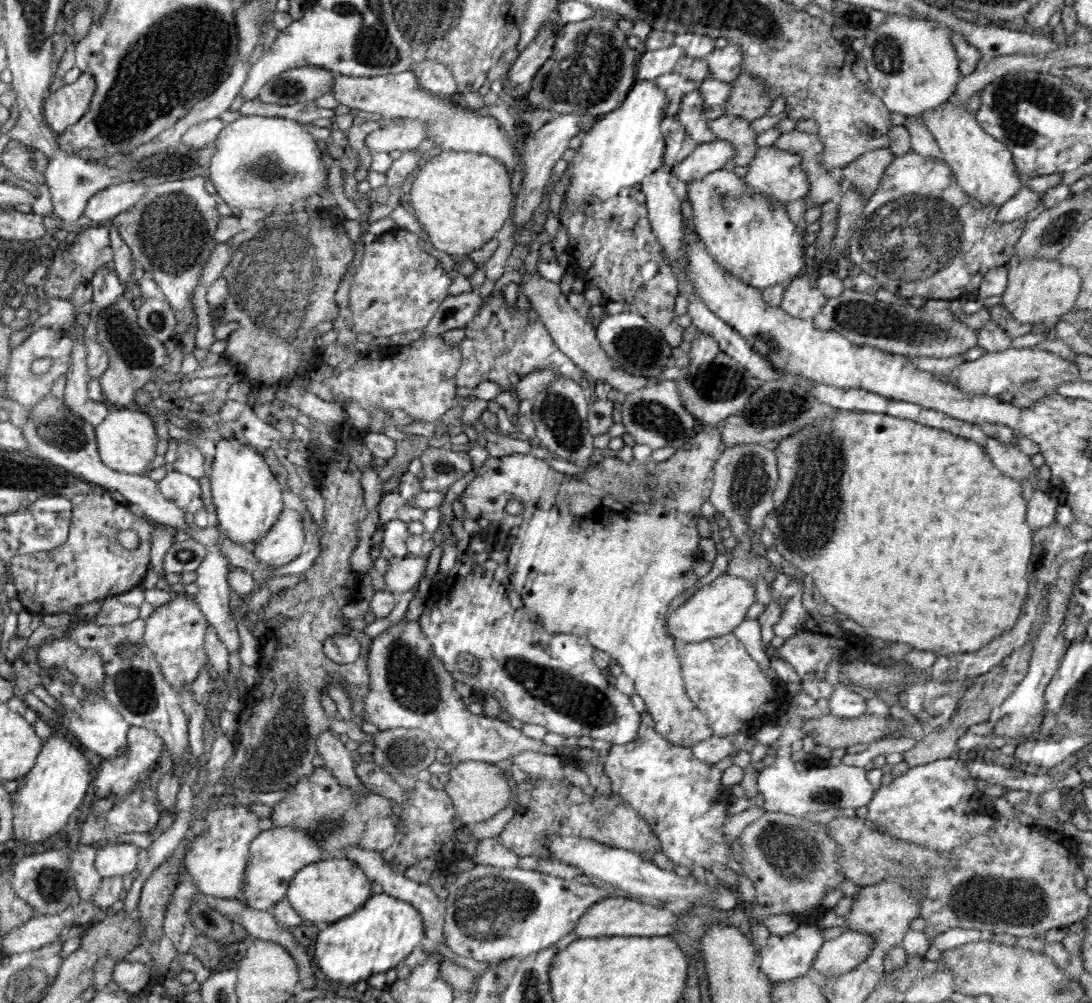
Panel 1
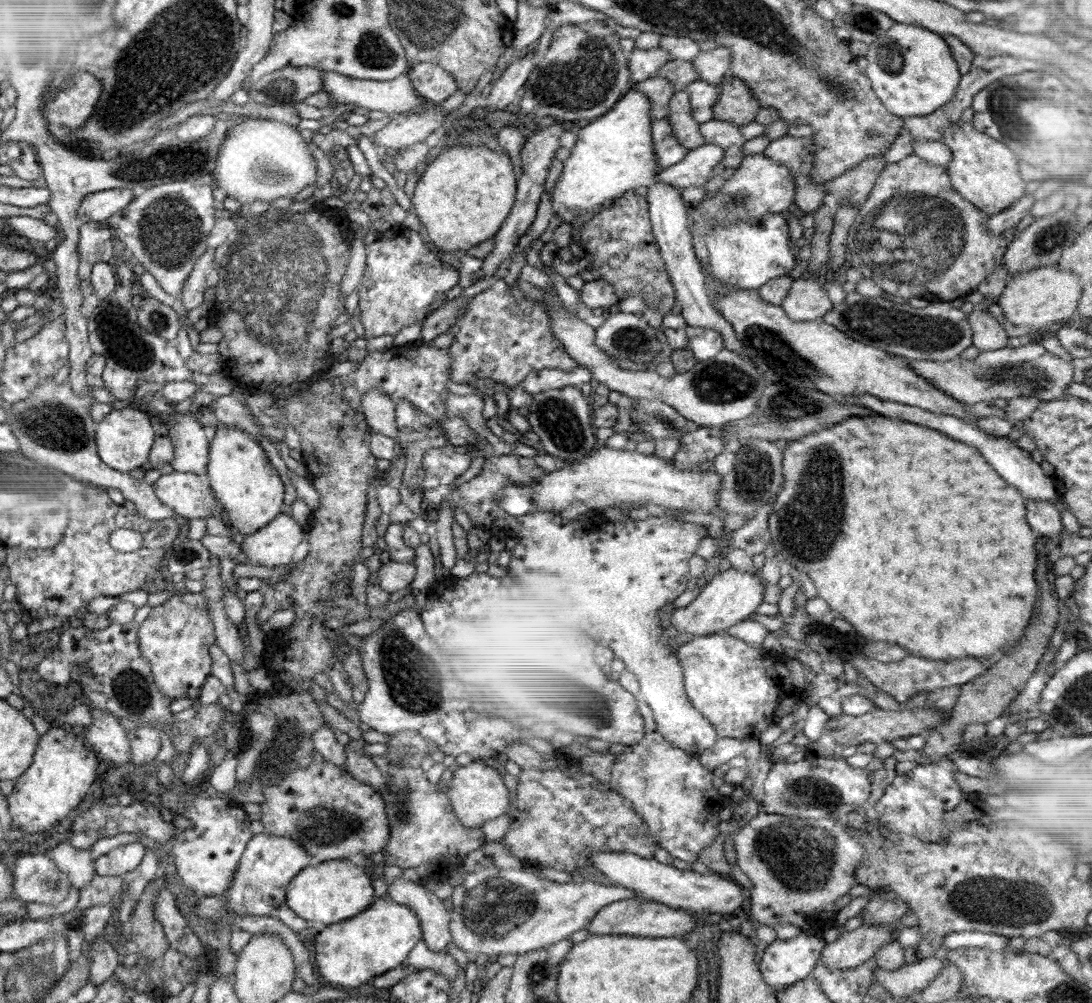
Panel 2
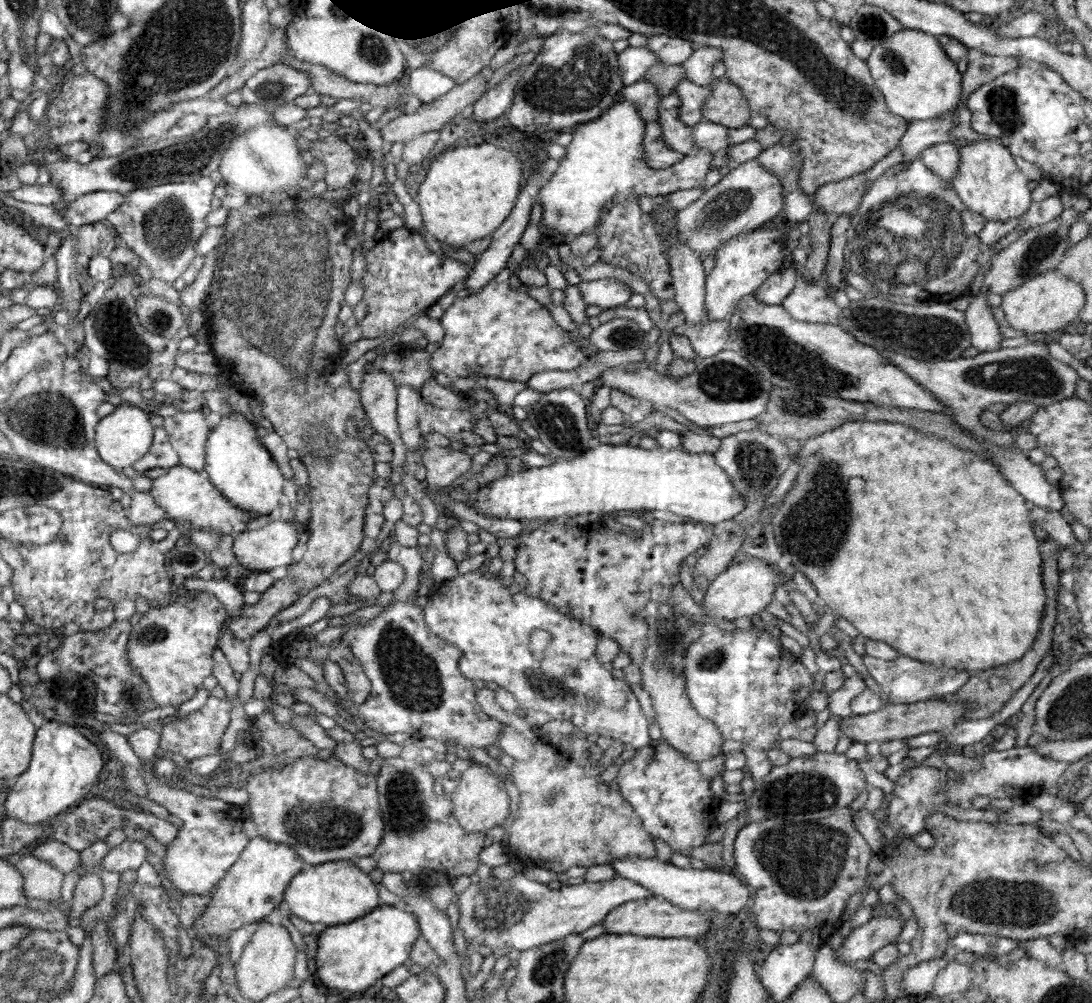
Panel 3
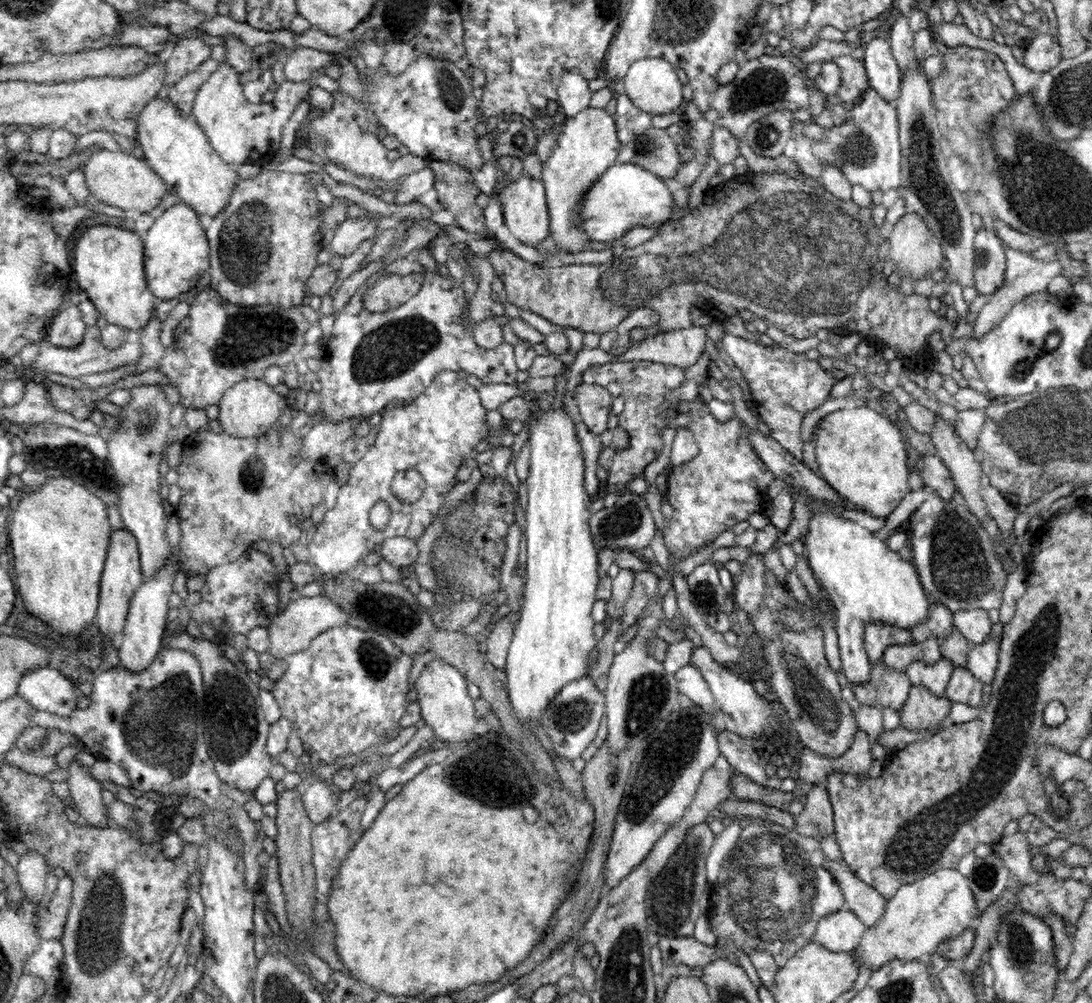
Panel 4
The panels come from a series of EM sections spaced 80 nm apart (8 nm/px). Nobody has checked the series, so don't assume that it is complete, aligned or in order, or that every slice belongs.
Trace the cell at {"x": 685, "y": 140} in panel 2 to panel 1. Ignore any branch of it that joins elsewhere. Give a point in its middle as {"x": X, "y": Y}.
{"x": 693, "y": 108}

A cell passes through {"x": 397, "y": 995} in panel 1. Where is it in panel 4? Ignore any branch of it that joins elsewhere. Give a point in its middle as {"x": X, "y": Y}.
{"x": 68, "y": 330}

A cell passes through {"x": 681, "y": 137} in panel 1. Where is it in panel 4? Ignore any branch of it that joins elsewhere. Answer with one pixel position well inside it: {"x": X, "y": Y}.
{"x": 878, "y": 636}

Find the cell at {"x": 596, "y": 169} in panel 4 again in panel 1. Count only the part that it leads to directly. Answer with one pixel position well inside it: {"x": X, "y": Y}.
{"x": 183, "y": 490}

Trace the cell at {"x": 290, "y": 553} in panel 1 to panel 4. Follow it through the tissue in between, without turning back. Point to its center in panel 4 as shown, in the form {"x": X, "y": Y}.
{"x": 522, "y": 203}

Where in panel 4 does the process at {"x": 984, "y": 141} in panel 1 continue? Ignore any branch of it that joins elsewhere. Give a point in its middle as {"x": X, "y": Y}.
{"x": 814, "y": 978}

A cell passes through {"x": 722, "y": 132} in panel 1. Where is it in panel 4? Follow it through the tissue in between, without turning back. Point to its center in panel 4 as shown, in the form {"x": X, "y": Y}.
{"x": 887, "y": 688}

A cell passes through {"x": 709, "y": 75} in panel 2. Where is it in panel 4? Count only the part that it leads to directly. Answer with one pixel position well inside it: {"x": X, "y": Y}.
{"x": 962, "y": 689}

